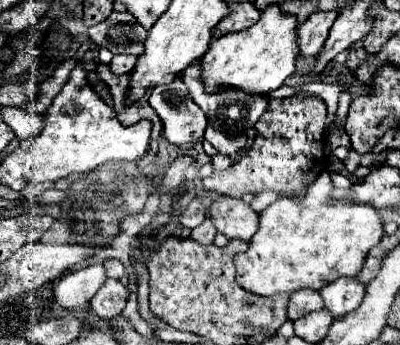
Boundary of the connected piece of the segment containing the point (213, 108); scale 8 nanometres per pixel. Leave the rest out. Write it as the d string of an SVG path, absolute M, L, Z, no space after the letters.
M193 62L193 66L189 66L183 74L181 80L187 84L189 96L193 98L193 102L205 112L209 126L205 130L205 140L211 142L211 146L223 154L223 156L233 156L237 152L241 152L247 144L247 130L255 126L255 122L267 112L267 104L269 98L267 96L253 96L253 94L243 94L241 90L221 90L217 94L207 94L205 86L199 78L201 74L201 66L199 62Z

